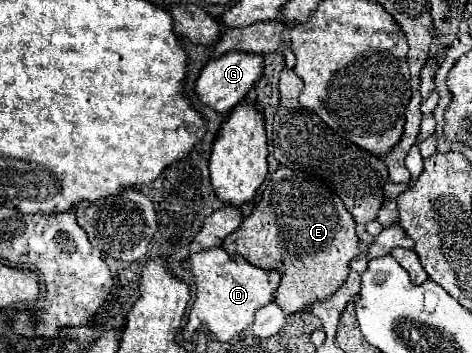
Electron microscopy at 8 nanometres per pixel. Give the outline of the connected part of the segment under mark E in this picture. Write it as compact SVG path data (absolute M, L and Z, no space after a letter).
M280 166L272 174L266 190L262 192L262 200L254 206L252 214L242 220L240 228L226 236L222 248L232 258L240 256L262 270L276 270L282 274L280 286L274 292L274 302L280 304L280 308L284 308L286 314L304 312L314 302L322 302L328 296L332 296L340 288L340 284L344 284L344 280L348 278L350 260L354 260L360 254L354 218L352 214L348 214L342 200L324 182L304 172L290 170L286 166Z

